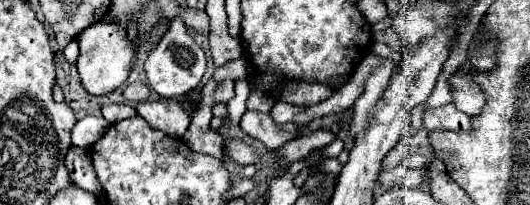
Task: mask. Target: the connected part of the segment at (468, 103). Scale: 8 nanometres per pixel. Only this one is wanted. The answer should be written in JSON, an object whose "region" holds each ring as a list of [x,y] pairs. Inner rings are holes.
{"region":[[[457,73],[451,75],[449,83],[451,83],[451,93],[453,93],[453,103],[457,105],[457,109],[471,117],[479,115],[485,105],[483,89],[469,77],[457,77]]]}

